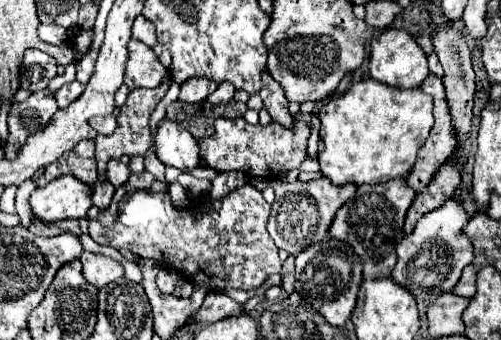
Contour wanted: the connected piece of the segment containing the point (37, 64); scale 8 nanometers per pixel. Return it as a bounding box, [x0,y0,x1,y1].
[19,49,57,93]

